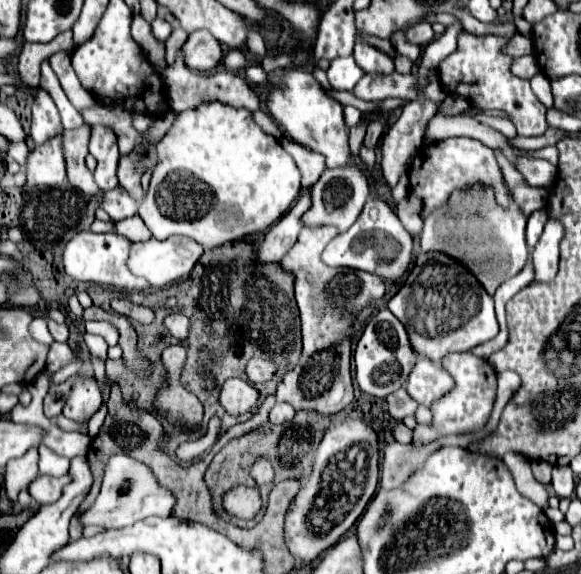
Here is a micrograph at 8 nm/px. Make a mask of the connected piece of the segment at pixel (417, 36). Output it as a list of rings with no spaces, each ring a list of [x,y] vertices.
[[[416,23],[406,31],[406,37],[408,37],[408,41],[412,41],[416,45],[426,45],[434,39],[434,31],[428,23]]]

